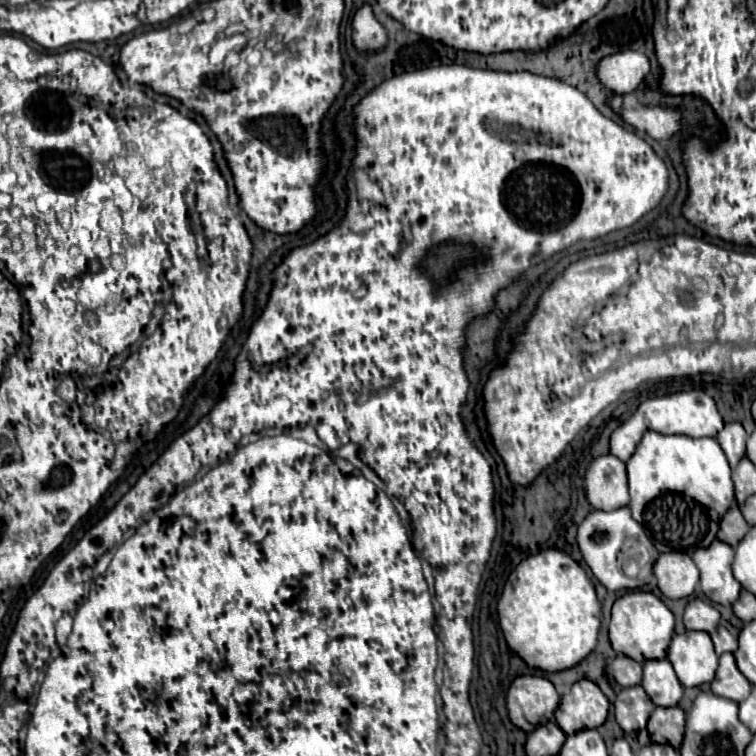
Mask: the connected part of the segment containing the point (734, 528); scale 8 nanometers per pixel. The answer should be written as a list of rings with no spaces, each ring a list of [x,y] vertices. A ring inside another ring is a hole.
[[[733,504],[723,520],[721,520],[721,526],[719,526],[719,534],[717,538],[725,544],[729,544],[731,548],[737,548],[737,544],[745,538],[745,534],[749,532],[749,524],[745,522],[745,518],[741,516],[741,510],[737,508],[737,504]]]

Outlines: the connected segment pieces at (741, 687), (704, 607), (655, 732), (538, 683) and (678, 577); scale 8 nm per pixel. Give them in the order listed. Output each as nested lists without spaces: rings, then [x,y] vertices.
[[[727,652],[727,654],[719,656],[719,668],[717,668],[715,680],[711,682],[711,690],[713,690],[713,694],[717,694],[721,698],[729,698],[733,702],[741,702],[749,696],[751,684],[739,672],[733,654]]]
[[[695,598],[687,604],[683,622],[687,630],[703,630],[703,632],[713,634],[719,624],[719,612],[711,604]]]
[[[655,708],[649,716],[649,734],[657,744],[669,744],[673,748],[681,746],[685,732],[685,712],[675,708]]]
[[[517,676],[507,692],[509,718],[527,734],[551,722],[557,704],[559,694],[555,686],[541,676]]]
[[[683,552],[661,554],[655,562],[655,576],[659,590],[667,598],[687,598],[699,582],[695,562]]]

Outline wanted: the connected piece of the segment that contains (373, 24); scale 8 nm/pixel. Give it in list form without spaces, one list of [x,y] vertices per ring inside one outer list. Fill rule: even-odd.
[[[369,6],[359,8],[353,18],[353,42],[361,50],[381,50],[387,44],[387,32],[373,18]]]

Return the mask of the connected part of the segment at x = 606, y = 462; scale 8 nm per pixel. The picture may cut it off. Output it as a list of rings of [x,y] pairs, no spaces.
[[[613,456],[595,458],[585,474],[587,500],[597,510],[613,510],[629,504],[625,464]]]

